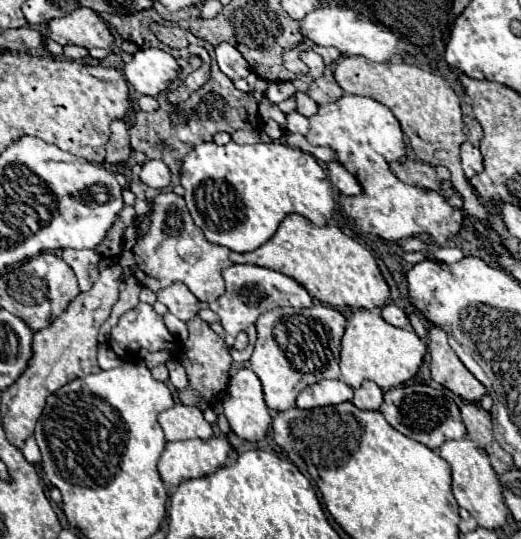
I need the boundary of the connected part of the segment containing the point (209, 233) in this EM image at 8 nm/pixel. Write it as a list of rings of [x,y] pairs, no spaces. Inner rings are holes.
[[[229,141],[227,145],[217,143],[201,143],[193,147],[183,165],[181,165],[181,185],[185,189],[185,203],[195,221],[195,225],[203,231],[205,239],[213,245],[227,247],[235,253],[255,251],[263,243],[267,243],[277,231],[279,223],[289,213],[299,213],[307,217],[313,225],[325,225],[333,215],[333,191],[331,183],[323,171],[323,167],[315,161],[313,155],[303,153],[301,149],[293,149],[283,145],[281,141],[255,143],[255,145],[237,145]]]

